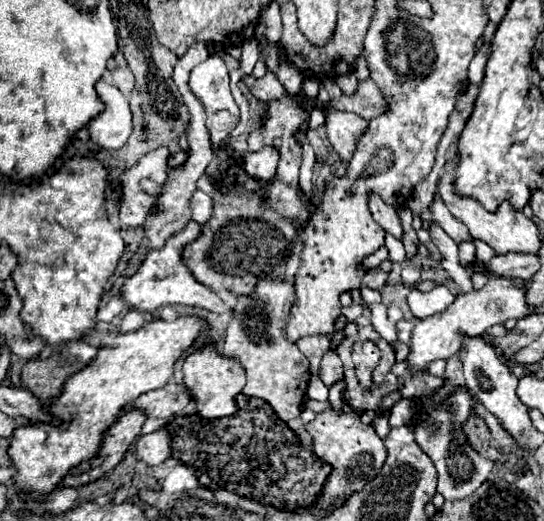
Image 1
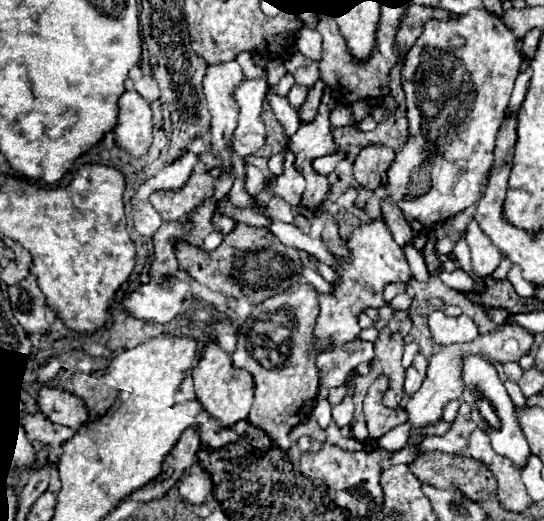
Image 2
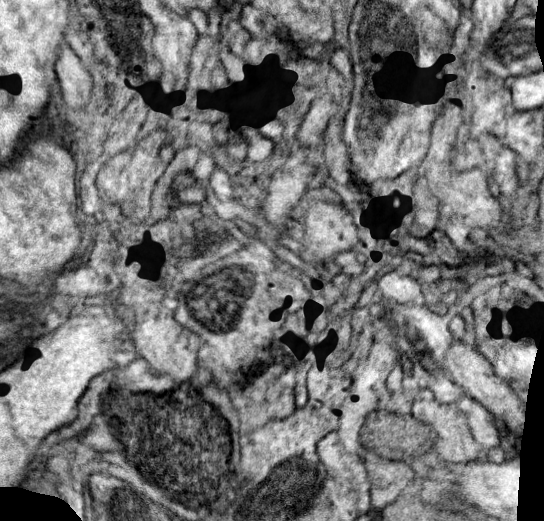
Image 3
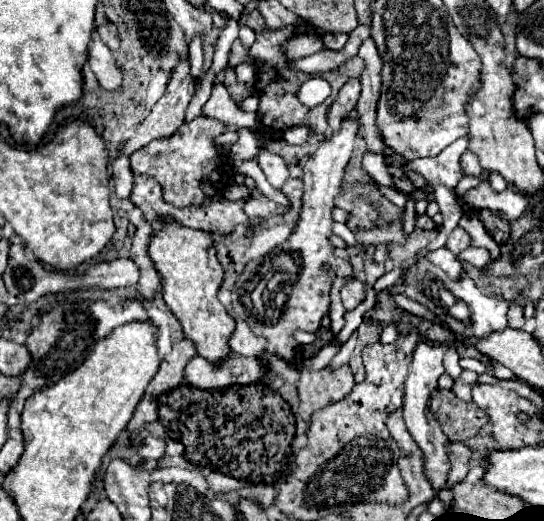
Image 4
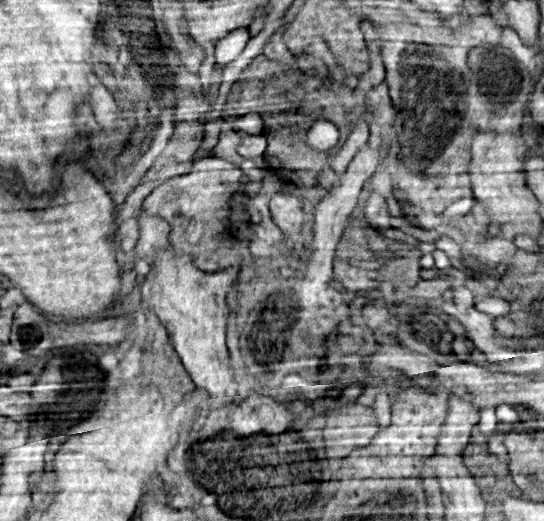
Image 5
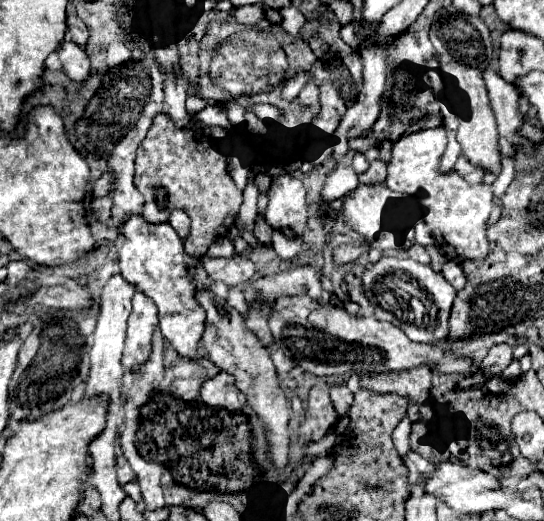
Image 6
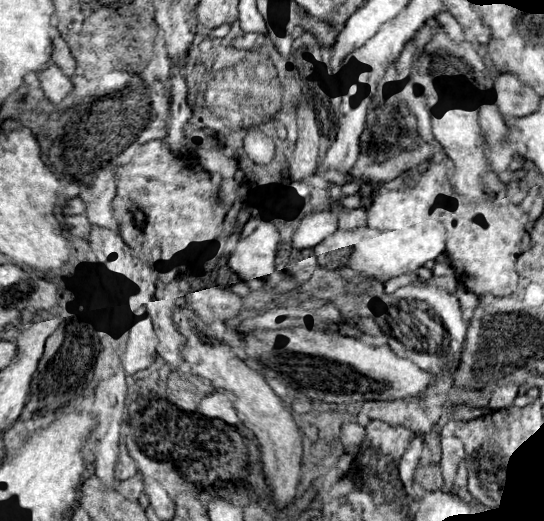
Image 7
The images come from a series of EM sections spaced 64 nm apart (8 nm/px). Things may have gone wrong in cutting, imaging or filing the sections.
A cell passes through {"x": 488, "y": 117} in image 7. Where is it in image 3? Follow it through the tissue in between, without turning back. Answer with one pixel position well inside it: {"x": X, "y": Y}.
{"x": 504, "y": 173}

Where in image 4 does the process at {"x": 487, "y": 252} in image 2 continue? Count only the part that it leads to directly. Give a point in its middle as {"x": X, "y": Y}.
{"x": 470, "y": 165}

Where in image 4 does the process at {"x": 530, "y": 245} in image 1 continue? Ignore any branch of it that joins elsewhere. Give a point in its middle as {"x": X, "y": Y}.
{"x": 505, "y": 145}

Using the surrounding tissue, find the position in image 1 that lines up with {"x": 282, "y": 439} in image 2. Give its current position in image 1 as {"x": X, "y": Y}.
{"x": 280, "y": 409}

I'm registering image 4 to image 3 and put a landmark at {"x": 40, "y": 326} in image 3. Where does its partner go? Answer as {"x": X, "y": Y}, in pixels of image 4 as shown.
{"x": 94, "y": 325}

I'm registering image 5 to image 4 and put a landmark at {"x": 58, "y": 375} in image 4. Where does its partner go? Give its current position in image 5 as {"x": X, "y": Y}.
{"x": 68, "y": 422}

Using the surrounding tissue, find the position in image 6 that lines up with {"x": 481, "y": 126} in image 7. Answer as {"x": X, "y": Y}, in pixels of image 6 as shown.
{"x": 484, "y": 85}

